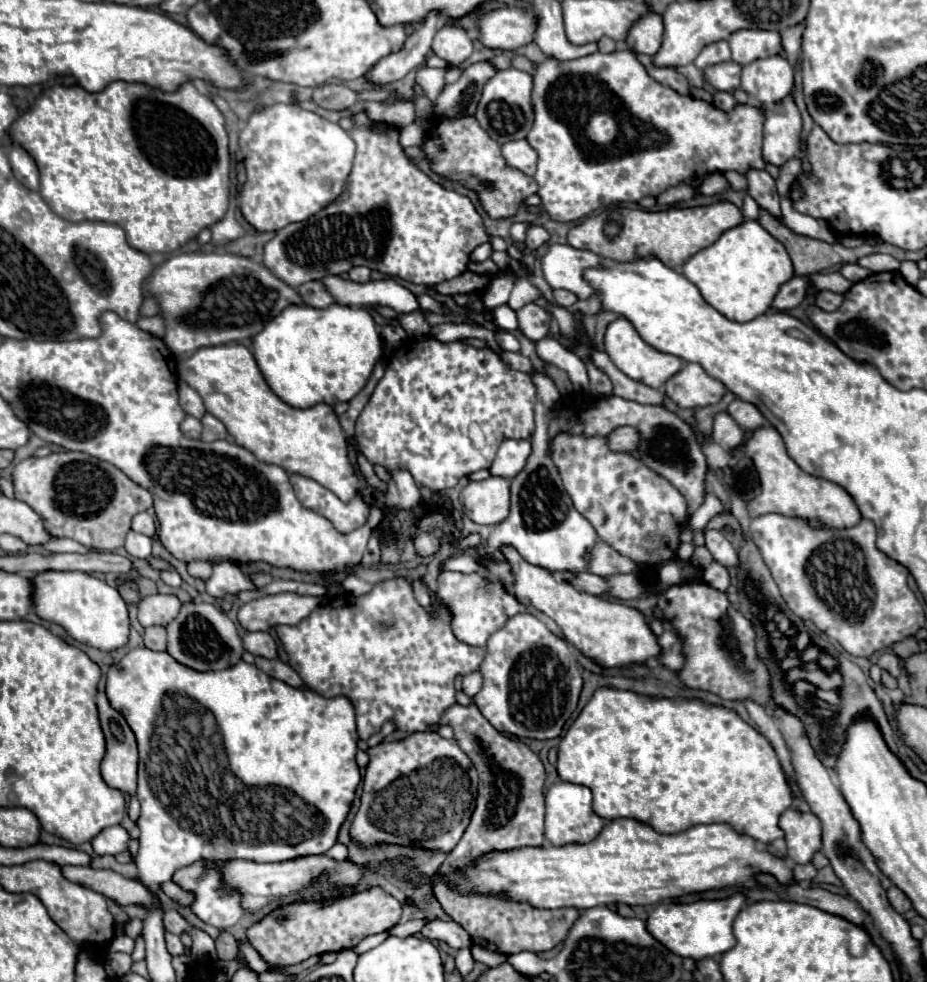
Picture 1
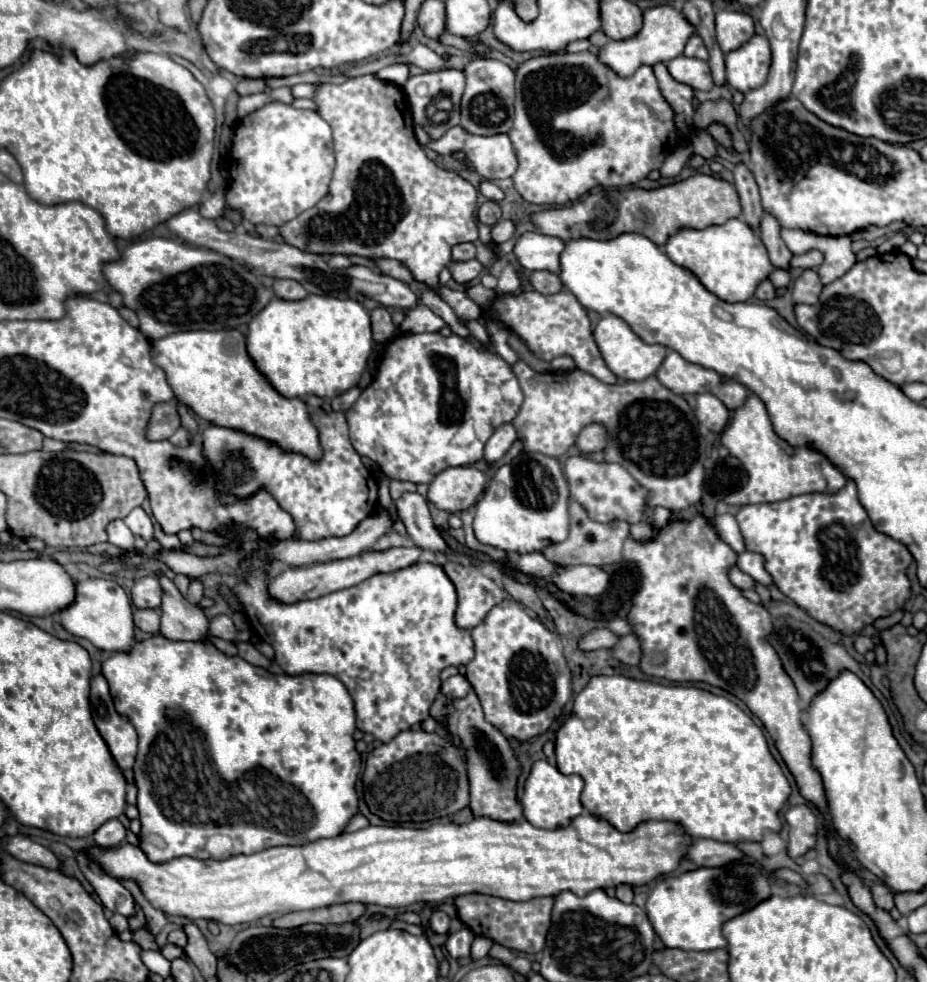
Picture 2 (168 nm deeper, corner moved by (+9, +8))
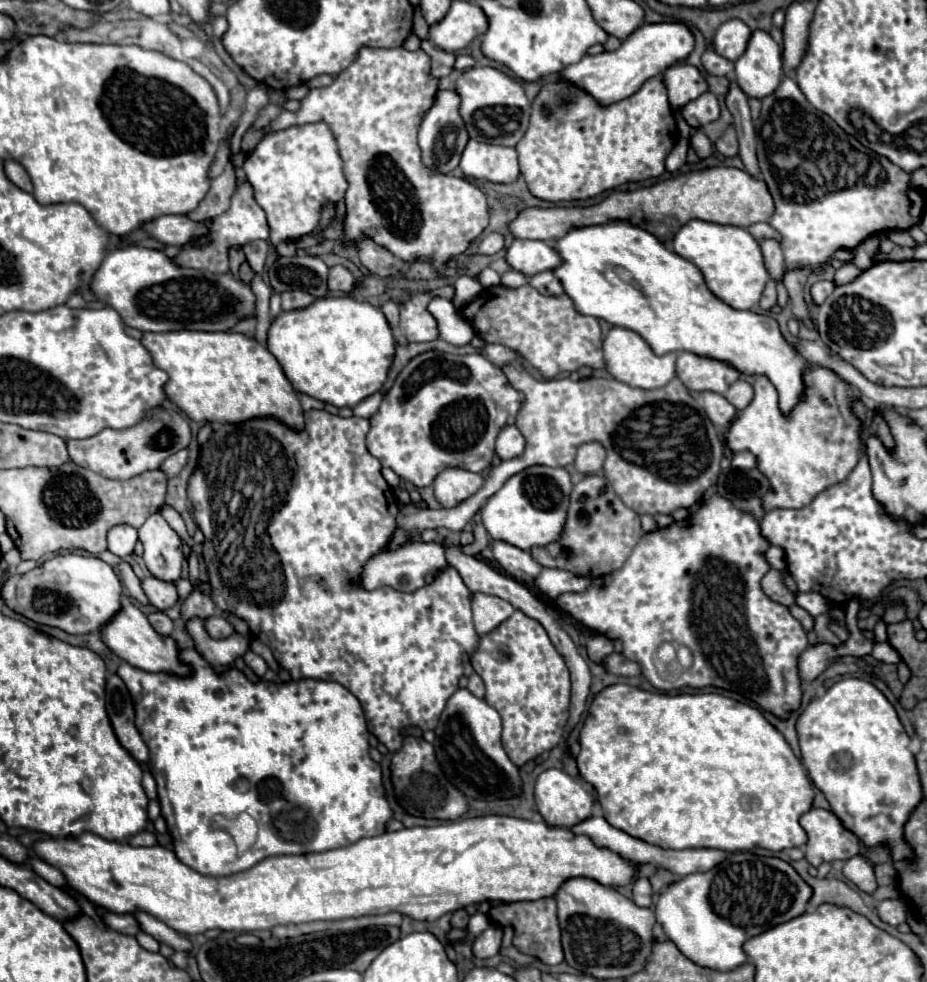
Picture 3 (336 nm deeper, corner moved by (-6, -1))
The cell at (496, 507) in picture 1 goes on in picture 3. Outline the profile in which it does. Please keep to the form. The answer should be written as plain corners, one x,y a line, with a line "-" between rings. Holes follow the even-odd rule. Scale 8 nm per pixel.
449,468
435,478
433,490
437,502
443,508
455,508
457,504
473,496
483,486
483,482
485,480
481,474
473,474
461,468

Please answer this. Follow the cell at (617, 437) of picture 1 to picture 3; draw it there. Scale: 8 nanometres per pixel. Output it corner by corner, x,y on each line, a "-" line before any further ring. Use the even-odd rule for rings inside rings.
587,442
581,444
575,458
575,468
583,474
595,474
603,468
603,462
607,458
607,450
599,442

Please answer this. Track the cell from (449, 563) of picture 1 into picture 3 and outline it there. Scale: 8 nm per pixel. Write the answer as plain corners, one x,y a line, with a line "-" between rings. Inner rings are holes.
531,466
511,476
499,492
495,492
481,508
481,518
493,540
507,542
521,550
531,550
557,542
567,524
571,498
571,476
565,468

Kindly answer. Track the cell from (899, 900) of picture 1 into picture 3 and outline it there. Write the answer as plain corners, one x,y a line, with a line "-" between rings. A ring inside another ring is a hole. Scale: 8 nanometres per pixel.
883,900
883,902
879,902
877,912
879,912
879,918
883,922
891,924
891,926
899,926
907,918
905,908
903,908
903,904
899,900

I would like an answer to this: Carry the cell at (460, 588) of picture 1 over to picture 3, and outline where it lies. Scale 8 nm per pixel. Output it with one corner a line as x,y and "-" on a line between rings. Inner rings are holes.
483,592
473,594
473,624
475,624
475,630
479,636
495,630
513,612
515,612
515,608
503,598
483,594

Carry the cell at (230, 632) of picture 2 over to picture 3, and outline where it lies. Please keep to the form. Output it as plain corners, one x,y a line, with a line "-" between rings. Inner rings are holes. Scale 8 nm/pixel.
221,616
207,618
205,620
205,628
207,628
207,632
209,632
211,638
229,638
235,632
233,626
225,618
221,618

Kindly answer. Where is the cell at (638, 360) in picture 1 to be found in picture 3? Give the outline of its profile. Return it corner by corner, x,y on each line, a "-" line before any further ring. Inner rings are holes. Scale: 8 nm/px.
611,328
603,340
603,354
605,354
607,372
615,380
631,384
635,388
645,388
645,390
663,388
663,384
667,384
675,376
677,354
669,352
665,356
657,356
651,350
651,346
637,332
629,330
629,328

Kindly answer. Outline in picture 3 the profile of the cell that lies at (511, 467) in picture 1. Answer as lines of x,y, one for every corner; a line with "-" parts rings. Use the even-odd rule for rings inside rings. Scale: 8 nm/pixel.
507,426
499,432
497,444
495,444
495,454
501,460
511,460
521,456
525,450
525,438
517,426

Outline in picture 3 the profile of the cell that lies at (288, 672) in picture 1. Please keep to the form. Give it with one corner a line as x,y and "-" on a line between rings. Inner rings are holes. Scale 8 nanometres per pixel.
247,650
245,652
245,664
261,678
261,676
265,676
265,672
267,672
267,664
265,664
265,660
261,658
261,656
257,656
253,650

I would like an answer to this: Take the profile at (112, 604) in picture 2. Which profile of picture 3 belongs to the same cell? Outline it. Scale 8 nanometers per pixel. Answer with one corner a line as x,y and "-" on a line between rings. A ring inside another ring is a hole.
125,600
121,610
103,626
101,640
119,658
123,658
131,666
141,668
145,672
175,672
175,674
187,672
187,666
179,664
179,660
177,660
177,654
179,654
177,644
169,636
159,636
151,628
147,616
133,602
129,602
129,600

